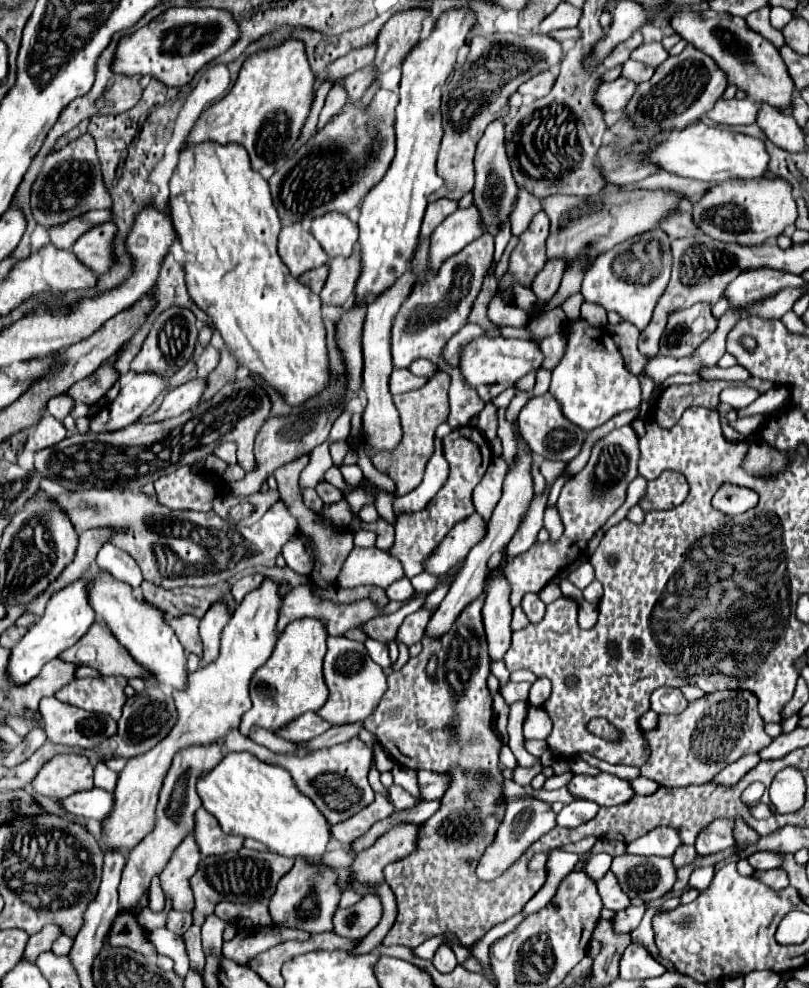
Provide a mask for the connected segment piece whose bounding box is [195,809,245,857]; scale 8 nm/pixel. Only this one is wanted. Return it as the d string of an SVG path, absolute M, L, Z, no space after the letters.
M199 809L195 815L195 841L201 849L201 855L211 857L225 855L229 851L239 851L245 839L237 835L225 835L217 819L213 819L213 815L209 815L205 809Z

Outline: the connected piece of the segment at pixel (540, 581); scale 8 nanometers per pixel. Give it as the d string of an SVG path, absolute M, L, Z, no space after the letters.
M625 425L621 429L615 429L607 433L603 439L599 439L593 449L589 463L583 467L581 473L571 477L559 495L557 511L561 517L561 523L565 527L561 539L557 543L549 545L533 545L527 553L517 555L515 559L507 561L503 567L505 577L511 583L511 605L517 607L525 593L533 591L539 593L559 571L569 567L573 561L577 561L587 541L595 535L597 529L605 525L605 521L625 503L625 491L627 485L637 477L637 461L639 461L639 439L631 425Z

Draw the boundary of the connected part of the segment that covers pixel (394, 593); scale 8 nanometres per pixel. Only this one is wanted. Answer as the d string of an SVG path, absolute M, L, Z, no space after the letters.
M403 577L397 583L389 585L385 591L387 591L387 597L393 599L393 601L405 601L405 599L415 595L415 589L413 589L413 585L411 585L411 581L407 577Z

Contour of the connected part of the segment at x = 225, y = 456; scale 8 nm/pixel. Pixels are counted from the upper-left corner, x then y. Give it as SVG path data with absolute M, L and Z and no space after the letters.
M221 443L221 445L213 451L213 455L215 455L215 457L223 459L223 461L225 461L225 463L229 463L229 465L237 463L235 453L237 453L237 445L235 445L235 443Z

